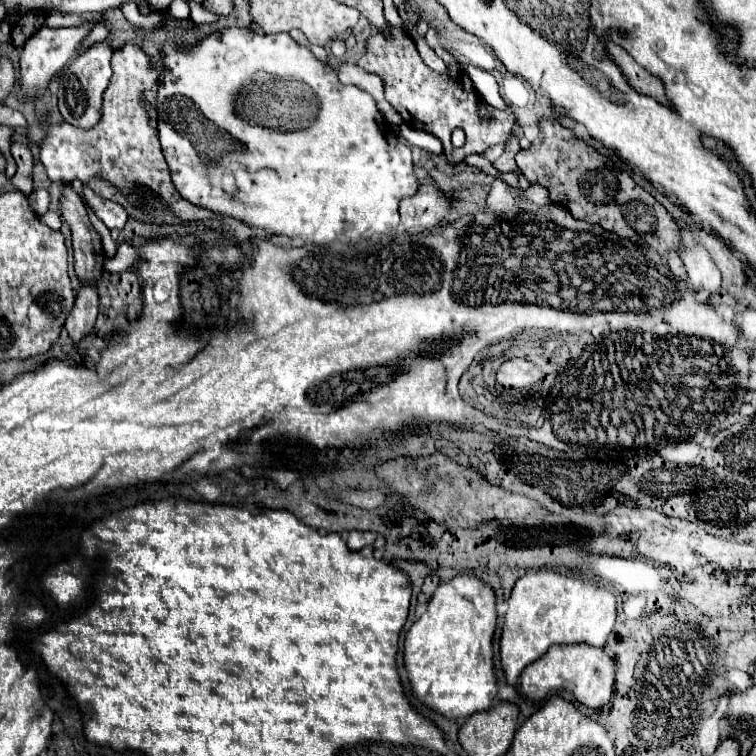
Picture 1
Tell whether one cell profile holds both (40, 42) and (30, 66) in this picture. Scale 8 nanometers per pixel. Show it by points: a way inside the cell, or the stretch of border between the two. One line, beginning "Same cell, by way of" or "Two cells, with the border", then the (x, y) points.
Same cell, by way of (35, 55)

